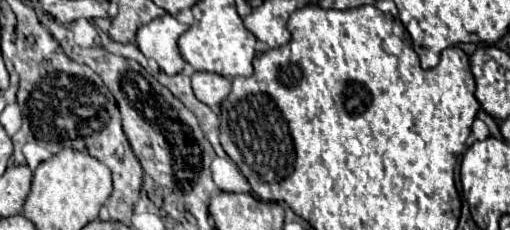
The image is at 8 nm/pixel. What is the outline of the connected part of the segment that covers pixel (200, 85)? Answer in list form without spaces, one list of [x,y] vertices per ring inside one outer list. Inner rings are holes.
[[[194,72],[192,76],[192,90],[198,100],[208,106],[220,104],[230,94],[232,82],[220,74],[212,72]]]

